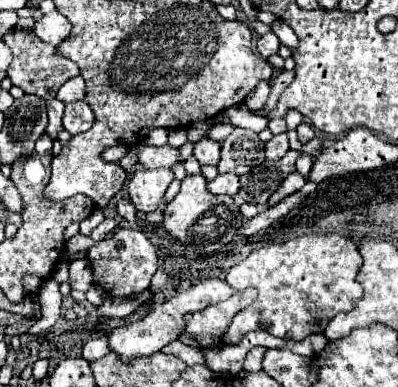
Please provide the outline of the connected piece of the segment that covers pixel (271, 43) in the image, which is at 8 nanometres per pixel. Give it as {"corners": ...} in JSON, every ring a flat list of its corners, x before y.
{"corners":[[269,31,269,33,265,33,263,37,259,37,259,41,257,41,257,51,259,51,259,55,261,57,271,57,271,55,275,55,277,51,279,51,279,47,281,47,281,43,279,43,279,39,277,39,277,35,273,33,273,31]]}

